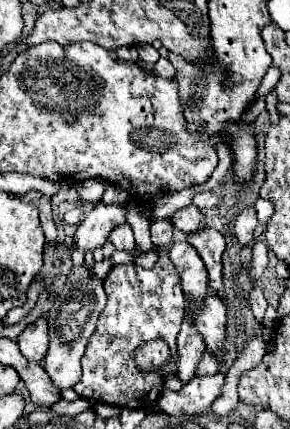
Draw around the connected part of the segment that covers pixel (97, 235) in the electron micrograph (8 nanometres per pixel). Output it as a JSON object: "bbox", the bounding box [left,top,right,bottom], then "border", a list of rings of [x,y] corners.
{"bbox":[69,204,125,252],"border":[[[99,204],[79,224],[69,248],[81,252],[93,252],[95,248],[105,246],[111,230],[119,224],[125,224],[125,210],[121,206]]]}

